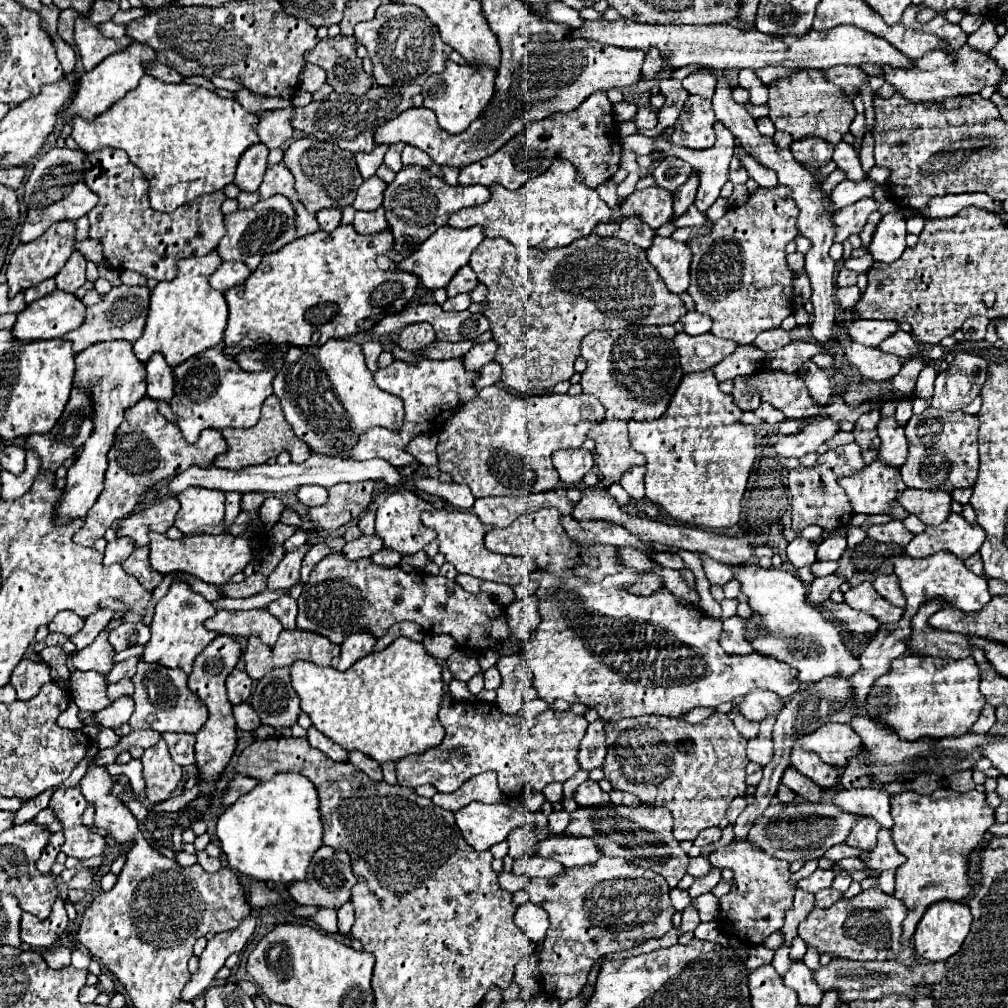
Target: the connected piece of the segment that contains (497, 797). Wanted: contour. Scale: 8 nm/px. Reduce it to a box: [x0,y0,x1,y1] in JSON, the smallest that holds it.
[432,771,504,811]

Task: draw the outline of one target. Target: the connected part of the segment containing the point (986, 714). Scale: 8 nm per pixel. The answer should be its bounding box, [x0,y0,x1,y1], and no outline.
[970,705,996,733]

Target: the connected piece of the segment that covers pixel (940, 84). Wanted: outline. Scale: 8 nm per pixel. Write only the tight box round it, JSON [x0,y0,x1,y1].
[882,45,1004,103]

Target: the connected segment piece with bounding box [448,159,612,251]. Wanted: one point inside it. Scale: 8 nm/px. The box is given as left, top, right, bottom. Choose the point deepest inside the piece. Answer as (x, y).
(552, 210)

